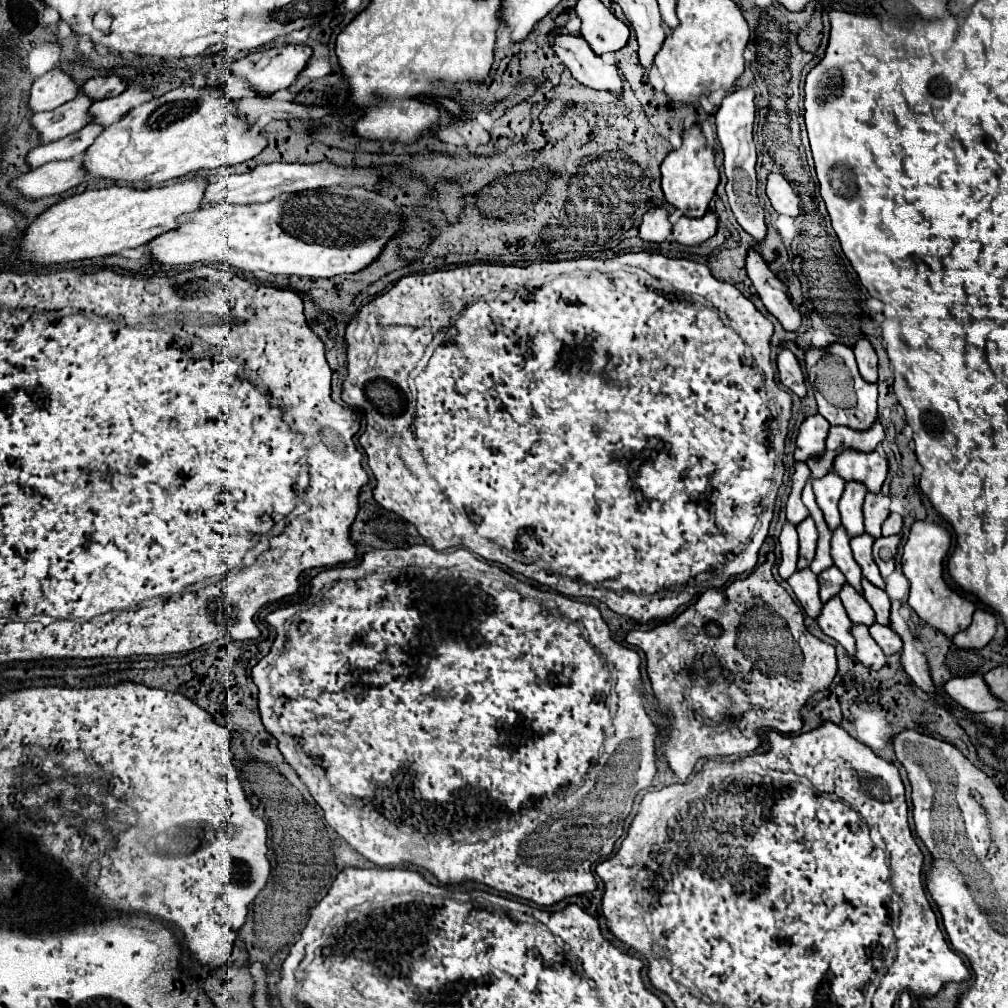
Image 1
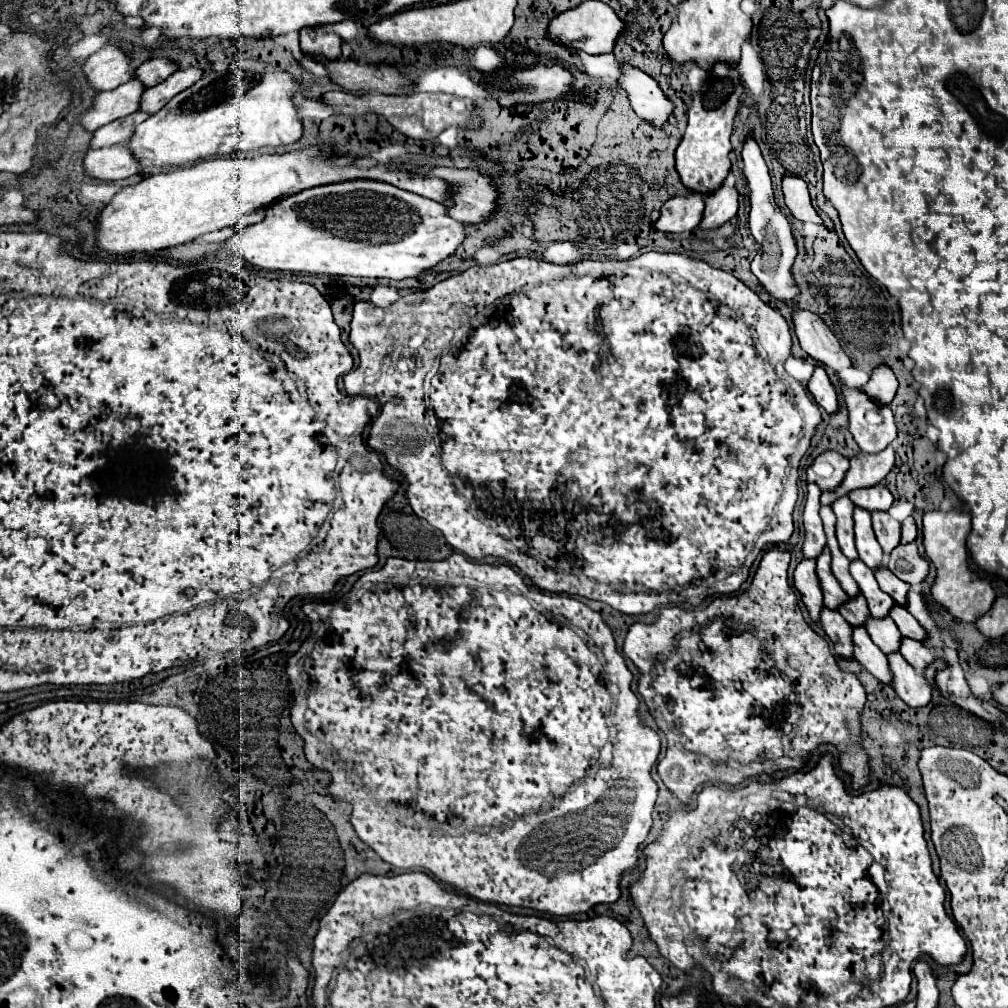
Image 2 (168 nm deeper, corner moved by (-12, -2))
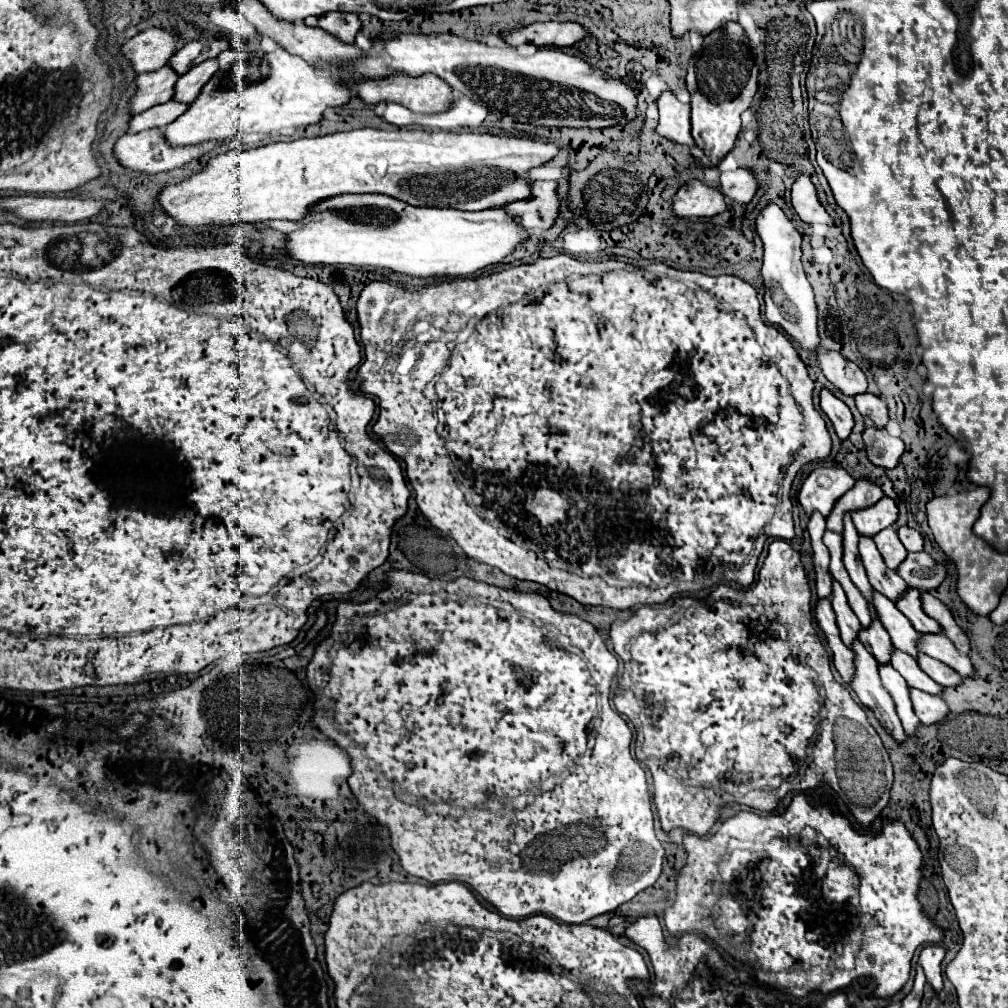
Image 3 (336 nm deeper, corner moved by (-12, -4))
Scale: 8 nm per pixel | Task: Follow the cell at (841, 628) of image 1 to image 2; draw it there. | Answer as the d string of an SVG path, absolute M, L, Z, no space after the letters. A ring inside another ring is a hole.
M862 625L852 627L852 645L854 645L854 657L872 673L876 675L882 683L890 683L890 669L888 669L888 659L886 655L872 643L870 635Z

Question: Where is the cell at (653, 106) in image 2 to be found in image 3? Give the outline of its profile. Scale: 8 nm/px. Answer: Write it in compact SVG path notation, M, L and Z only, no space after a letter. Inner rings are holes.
M662 93L656 105L660 111L658 133L674 143L694 147L694 139L690 133L690 105L680 103L672 93Z

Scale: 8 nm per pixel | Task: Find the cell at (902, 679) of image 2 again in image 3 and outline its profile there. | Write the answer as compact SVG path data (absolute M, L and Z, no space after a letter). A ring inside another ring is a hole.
M910 689L910 695L912 695L914 711L916 711L918 719L920 719L924 725L940 723L940 721L944 721L944 719L950 715L948 705L946 705L940 697L922 693L922 691L918 691L918 689Z

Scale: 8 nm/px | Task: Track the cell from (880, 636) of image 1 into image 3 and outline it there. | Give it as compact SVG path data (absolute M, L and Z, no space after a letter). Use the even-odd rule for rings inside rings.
M920 655L918 665L928 677L932 677L942 687L958 687L958 685L962 685L962 677L952 667L944 665L944 663L928 657L928 655Z

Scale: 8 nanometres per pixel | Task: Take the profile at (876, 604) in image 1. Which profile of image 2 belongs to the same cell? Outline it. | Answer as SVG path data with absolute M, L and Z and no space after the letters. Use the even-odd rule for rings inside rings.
M894 603L892 611L890 611L890 617L894 619L894 623L898 625L898 629L900 629L900 633L902 633L904 637L918 639L918 641L922 641L922 639L926 637L926 633L924 633L924 629L920 627L920 623L918 623L904 607L900 607L898 603Z

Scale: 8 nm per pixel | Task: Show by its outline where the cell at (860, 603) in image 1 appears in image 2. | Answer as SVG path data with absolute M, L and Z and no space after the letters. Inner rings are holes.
M868 615L866 623L864 623L870 639L884 651L884 653L892 653L892 651L898 651L898 645L900 645L900 631L896 627L896 623L890 619L890 617L884 617L884 619L876 619L872 615Z

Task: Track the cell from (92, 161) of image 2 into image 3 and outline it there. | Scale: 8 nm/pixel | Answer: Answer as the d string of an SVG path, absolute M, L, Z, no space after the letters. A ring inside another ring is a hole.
M146 129L120 137L114 153L124 167L144 173L160 173L196 161L210 153L210 149L204 143L184 147L168 145L168 141L164 141L162 129Z

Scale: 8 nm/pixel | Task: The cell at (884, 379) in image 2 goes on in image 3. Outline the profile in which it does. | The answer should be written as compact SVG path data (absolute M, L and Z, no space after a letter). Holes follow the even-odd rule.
M862 393L856 397L856 407L860 411L862 417L868 417L872 421L874 427L878 429L884 429L886 423L888 423L888 409L886 409L886 403L872 395L872 393Z

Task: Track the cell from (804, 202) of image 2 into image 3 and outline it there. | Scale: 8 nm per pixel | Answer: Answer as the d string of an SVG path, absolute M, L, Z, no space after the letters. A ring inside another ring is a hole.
M802 175L794 185L792 185L792 205L798 213L798 217L804 223L826 223L832 225L832 217L828 215L828 211L822 207L822 203L818 201L816 195L816 187L810 181L810 177Z

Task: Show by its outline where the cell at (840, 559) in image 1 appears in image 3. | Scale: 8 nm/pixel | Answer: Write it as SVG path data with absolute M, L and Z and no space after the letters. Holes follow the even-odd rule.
M874 591L874 607L880 613L880 621L890 633L894 647L916 659L920 655L920 651L916 649L916 637L920 637L920 633L912 627L912 623L904 617L904 613L900 613L892 601L888 601L884 595L876 591Z

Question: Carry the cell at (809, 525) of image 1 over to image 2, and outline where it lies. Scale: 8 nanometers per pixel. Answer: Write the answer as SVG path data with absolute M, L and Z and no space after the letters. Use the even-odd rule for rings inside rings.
M824 547L824 551L820 553L820 559L816 559L816 573L820 579L820 589L824 595L824 605L830 609L838 609L838 605L842 605L848 595L844 595L842 587L838 585L836 577L830 571L830 551L828 547Z

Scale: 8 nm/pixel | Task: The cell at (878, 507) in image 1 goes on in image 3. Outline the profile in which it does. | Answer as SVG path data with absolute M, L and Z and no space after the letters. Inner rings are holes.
M890 527L890 529L884 529L880 531L876 537L874 537L874 543L884 559L884 563L890 567L890 569L898 569L900 563L904 561L904 557L908 555L908 551L904 549L904 545L900 543L898 539L898 533Z

